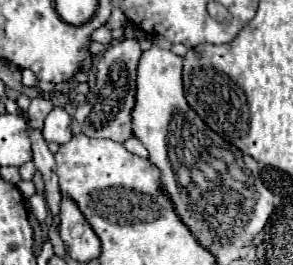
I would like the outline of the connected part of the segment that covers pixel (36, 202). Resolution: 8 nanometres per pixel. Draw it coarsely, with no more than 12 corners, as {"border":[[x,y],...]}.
{"border":[[34,193],[28,197],[30,211],[38,221],[48,215],[44,195]]}

